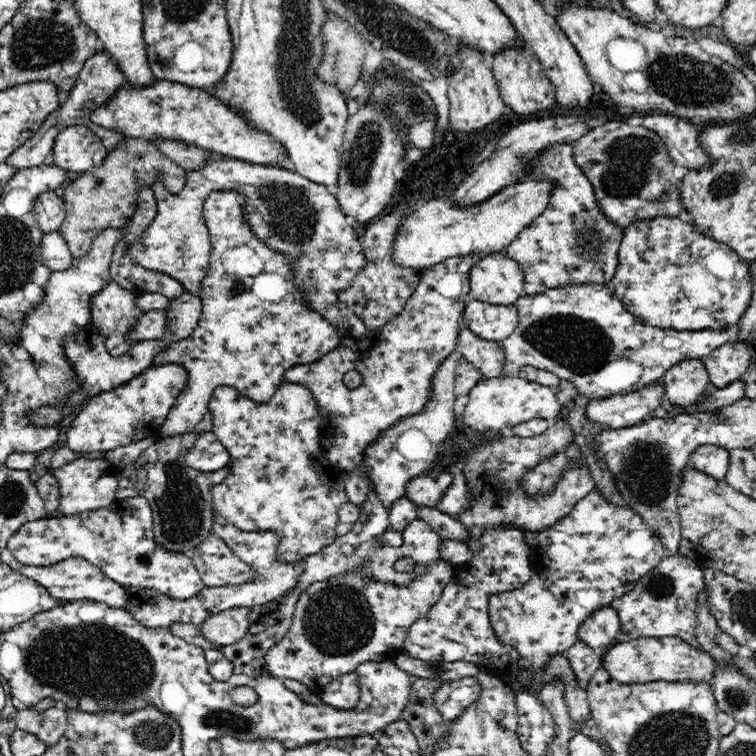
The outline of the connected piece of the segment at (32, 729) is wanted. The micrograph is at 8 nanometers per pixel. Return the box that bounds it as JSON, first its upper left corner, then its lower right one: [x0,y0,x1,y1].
[15,705,67,747]

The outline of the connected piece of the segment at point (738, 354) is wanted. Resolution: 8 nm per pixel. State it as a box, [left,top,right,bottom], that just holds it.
[701,341,752,388]

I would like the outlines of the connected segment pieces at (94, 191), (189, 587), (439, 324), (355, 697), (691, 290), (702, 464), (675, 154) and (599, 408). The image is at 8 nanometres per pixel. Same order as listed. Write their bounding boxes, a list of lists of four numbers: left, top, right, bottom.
[[59,137,187,259],[7,497,206,600],[284,252,482,474],[320,672,359,708],[608,217,755,331],[690,444,729,481],[642,115,717,170],[586,380,664,430]]

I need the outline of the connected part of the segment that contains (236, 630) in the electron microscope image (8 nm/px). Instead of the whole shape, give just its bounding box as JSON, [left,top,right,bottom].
[200,607,253,646]

